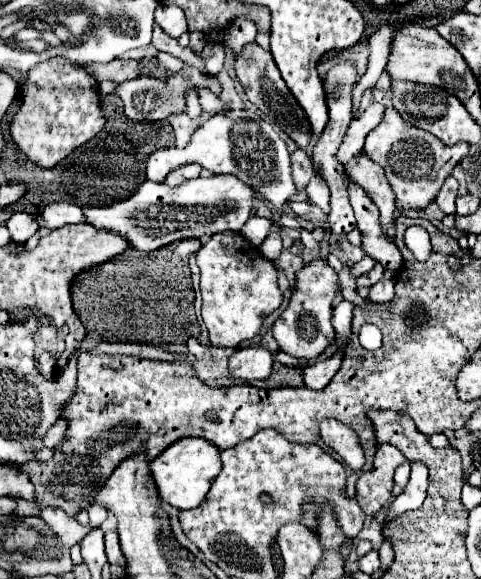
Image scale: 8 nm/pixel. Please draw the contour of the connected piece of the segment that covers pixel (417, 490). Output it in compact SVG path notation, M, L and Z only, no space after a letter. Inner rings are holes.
M412 462L410 480L408 480L404 492L400 496L396 496L394 502L388 506L384 520L390 522L392 518L400 516L402 512L418 508L422 504L422 500L426 498L426 480L428 480L428 468L424 468L420 462Z

